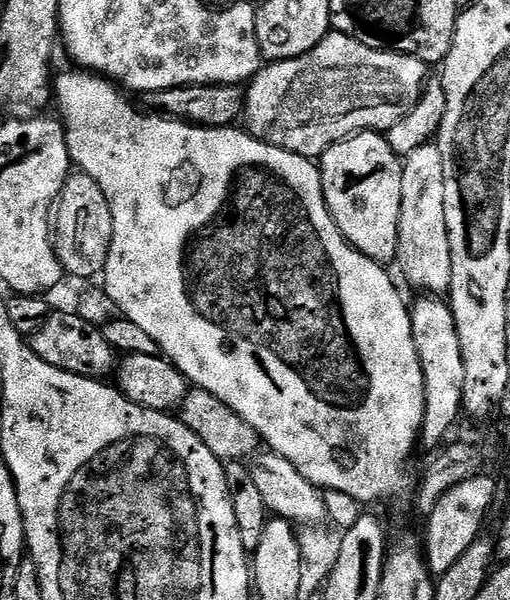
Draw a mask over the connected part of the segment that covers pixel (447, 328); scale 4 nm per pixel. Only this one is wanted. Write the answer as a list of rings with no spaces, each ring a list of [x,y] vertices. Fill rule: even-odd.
[[[421,295],[417,302],[412,302],[409,318],[411,331],[415,339],[415,349],[419,351],[419,359],[423,367],[423,383],[425,384],[425,414],[419,434],[422,446],[426,445],[429,451],[436,450],[446,440],[449,428],[457,421],[457,416],[462,416],[462,401],[464,399],[464,367],[462,348],[459,343],[459,332],[455,327],[455,315],[449,308],[448,300],[437,295]]]

